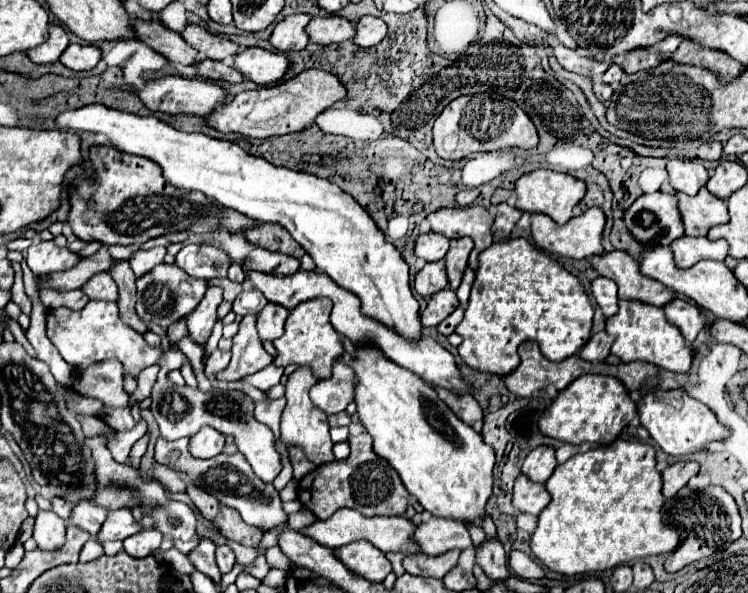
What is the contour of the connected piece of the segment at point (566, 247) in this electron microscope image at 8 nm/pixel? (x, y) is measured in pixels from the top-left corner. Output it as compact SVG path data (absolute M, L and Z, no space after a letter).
M599 207L587 209L585 213L569 219L565 225L557 225L551 217L541 215L541 213L531 215L531 235L535 243L547 253L555 253L555 255L571 257L571 259L589 259L589 257L601 255L603 253L603 245L601 245L603 229L605 229L605 215Z

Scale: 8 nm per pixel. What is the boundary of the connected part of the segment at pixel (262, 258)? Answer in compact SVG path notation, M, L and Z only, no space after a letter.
M253 249L247 257L245 257L245 267L243 271L261 271L261 273L269 273L269 275L293 275L299 271L299 259L295 257L287 257L283 253L273 253L267 249Z

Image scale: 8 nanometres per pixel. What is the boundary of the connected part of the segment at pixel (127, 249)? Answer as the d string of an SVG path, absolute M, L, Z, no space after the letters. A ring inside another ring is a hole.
M112 245L109 247L109 253L111 257L115 260L129 261L132 257L132 251L134 252L132 246Z

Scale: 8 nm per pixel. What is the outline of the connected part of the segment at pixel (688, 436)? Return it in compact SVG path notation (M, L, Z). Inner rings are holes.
M657 389L645 393L637 403L637 415L641 419L641 425L649 431L649 435L667 455L687 455L703 451L703 445L711 441L723 441L729 435L729 429L717 421L715 413L707 405L689 397L683 389L673 391Z

